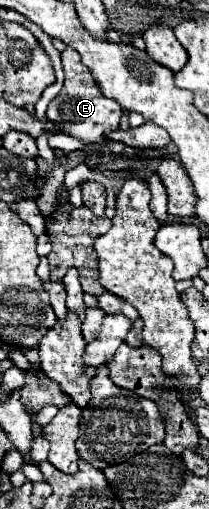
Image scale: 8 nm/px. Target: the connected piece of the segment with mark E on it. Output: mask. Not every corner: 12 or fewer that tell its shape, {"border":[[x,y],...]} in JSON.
{"border":[[77,50],[61,52],[65,84],[47,118],[65,134],[107,146],[123,108],[103,96]]}

